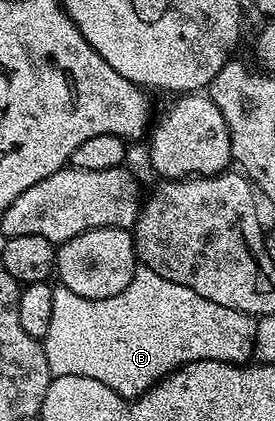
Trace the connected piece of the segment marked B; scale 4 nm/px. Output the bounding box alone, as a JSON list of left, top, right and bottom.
[42,265,256,399]

